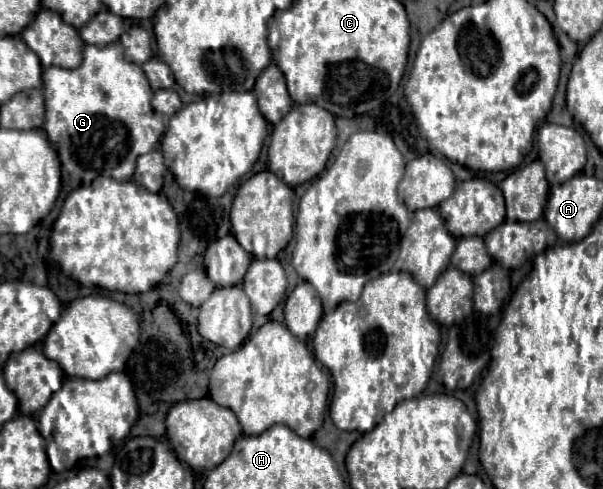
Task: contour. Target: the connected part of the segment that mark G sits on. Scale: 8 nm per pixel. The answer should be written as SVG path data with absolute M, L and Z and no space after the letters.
M119 41L105 47L85 45L83 63L77 69L49 67L43 71L43 129L55 145L63 169L85 185L99 173L129 181L137 157L149 153L165 131L163 117L151 107L153 91L143 69L127 61L123 51Z

